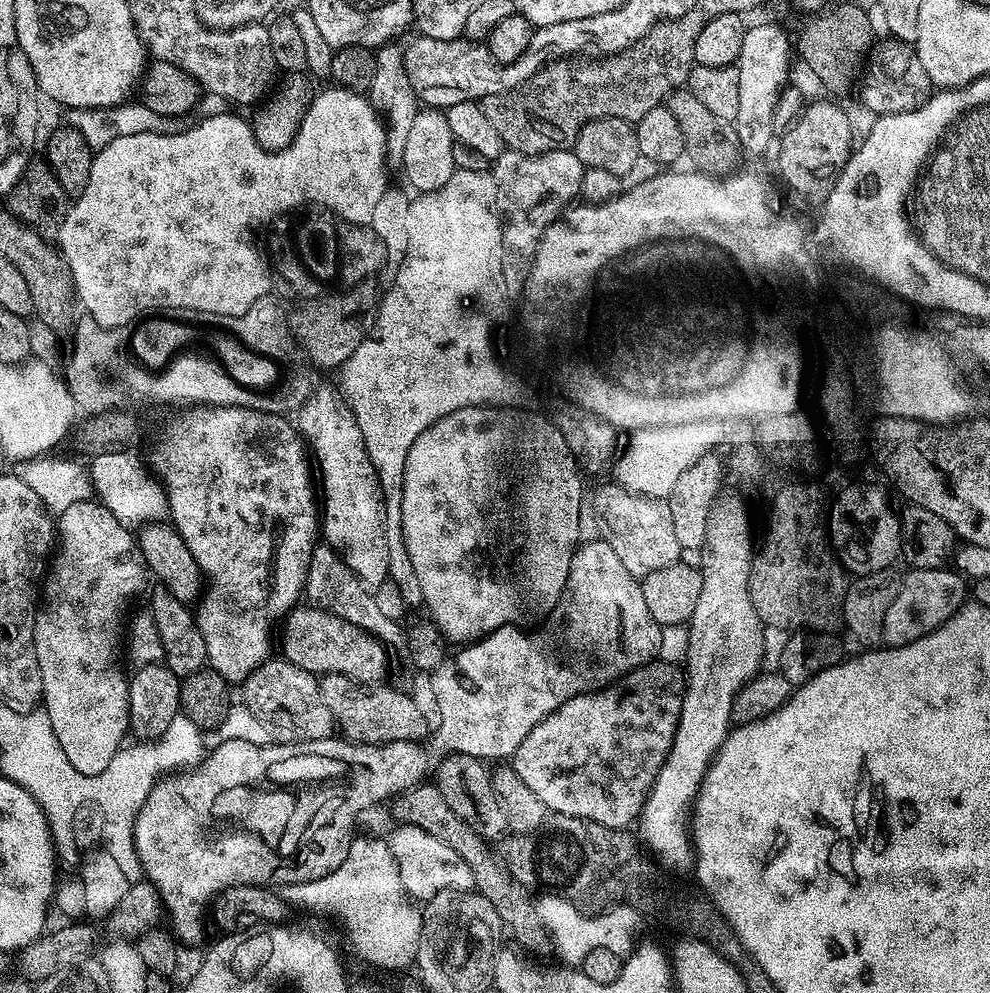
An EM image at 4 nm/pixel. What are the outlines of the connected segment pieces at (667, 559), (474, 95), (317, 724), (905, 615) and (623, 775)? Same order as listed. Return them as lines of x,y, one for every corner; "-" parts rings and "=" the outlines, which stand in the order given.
609,482
597,490
594,503
600,518
602,539
610,546
614,546
614,551
625,564
626,570
630,570
630,574
642,578
646,574
654,574
654,570
662,570
662,566
681,563
682,549
678,537
674,535
674,522
670,518
667,499
658,496
639,496
620,484
=
422,35
415,39
412,45
404,48
404,61
410,86
416,91
416,99
421,105
432,110
447,110
458,102
479,102
486,96
506,91
506,66
490,54
487,43
467,38
439,40
=
265,660
252,669
239,688
244,695
242,704
269,731
275,743
297,744
307,740
326,740
333,735
334,721
320,702
317,677
294,666
288,660
=
951,567
913,568
905,571
900,581
898,598
894,598
894,602
890,602
890,610
886,610
883,643
901,648
903,644
930,634
938,626
942,626
946,618
953,616
965,600
965,577
=
672,662
643,664
615,684
570,698
570,702
558,706
554,714
542,718
522,738
522,746
510,757
511,771
545,803
549,813
560,812
561,817
573,816
602,828
627,829
627,824
637,819
674,742
684,697
684,681
674,665

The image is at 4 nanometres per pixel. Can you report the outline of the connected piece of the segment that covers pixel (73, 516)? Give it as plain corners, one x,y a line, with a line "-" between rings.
95,499
74,502
74,506
59,513
58,551
46,572
48,581
44,584
44,605
36,616
36,624
31,625
32,645
42,678
43,711
47,712
58,745
70,765
78,775
88,777
101,774
106,769
125,743
124,732
126,736
128,728
128,680
116,665
116,651
120,644
122,648
122,629
126,624
124,611
143,590
146,568
134,551
134,542
127,532

